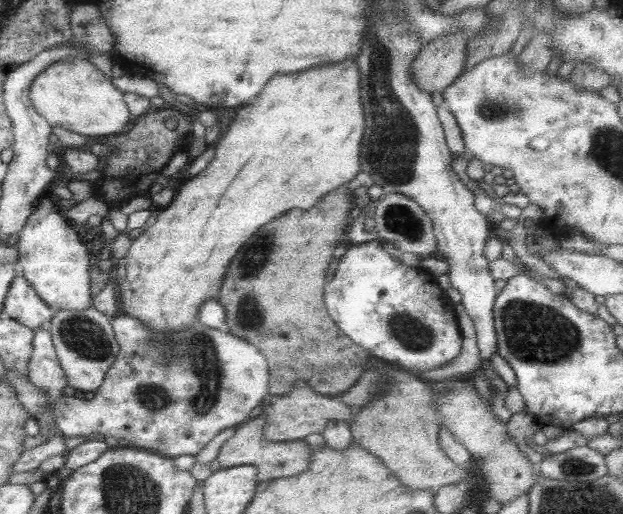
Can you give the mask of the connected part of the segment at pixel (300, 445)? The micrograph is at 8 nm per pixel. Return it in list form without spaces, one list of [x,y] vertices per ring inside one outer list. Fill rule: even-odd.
[[[260,414],[253,420],[246,419],[242,424],[236,426],[232,437],[220,446],[215,459],[221,469],[241,465],[252,466],[256,468],[256,481],[264,483],[301,473],[308,468],[311,456],[311,450],[303,441],[266,441],[264,439],[264,418],[263,414]]]

